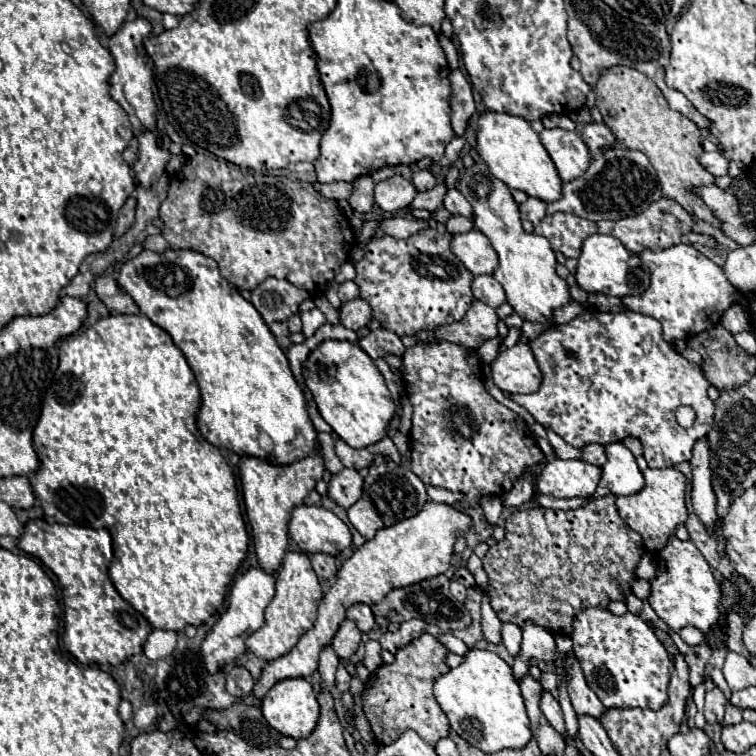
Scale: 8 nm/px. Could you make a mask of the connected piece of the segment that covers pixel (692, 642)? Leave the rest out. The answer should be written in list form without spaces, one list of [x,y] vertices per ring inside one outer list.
[[[687,626],[687,628],[683,628],[683,630],[679,632],[679,636],[681,636],[681,640],[683,640],[685,644],[689,644],[689,646],[697,646],[697,644],[703,644],[703,642],[705,642],[703,632],[697,630],[695,626]]]

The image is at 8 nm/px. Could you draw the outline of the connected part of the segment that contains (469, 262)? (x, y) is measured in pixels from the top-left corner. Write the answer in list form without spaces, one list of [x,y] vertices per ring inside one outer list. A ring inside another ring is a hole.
[[[479,230],[455,234],[451,250],[475,276],[493,274],[493,270],[497,268],[497,254],[487,238],[479,234]]]

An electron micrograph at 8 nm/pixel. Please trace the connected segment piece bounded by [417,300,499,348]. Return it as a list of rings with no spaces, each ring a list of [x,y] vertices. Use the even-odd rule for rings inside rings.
[[[479,300],[471,304],[465,318],[441,328],[435,328],[431,332],[419,332],[421,342],[453,342],[461,344],[465,348],[479,348],[485,340],[491,340],[497,336],[497,322],[499,316],[495,310]]]

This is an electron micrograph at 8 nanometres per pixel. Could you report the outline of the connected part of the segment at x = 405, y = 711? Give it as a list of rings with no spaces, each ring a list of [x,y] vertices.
[[[421,634],[411,644],[403,646],[395,654],[393,664],[383,664],[371,676],[371,684],[365,690],[365,716],[371,730],[381,744],[395,742],[405,730],[415,730],[425,742],[435,746],[439,738],[449,734],[449,720],[433,696],[435,678],[447,674],[451,668],[445,664],[447,648],[431,634]]]

